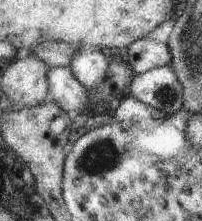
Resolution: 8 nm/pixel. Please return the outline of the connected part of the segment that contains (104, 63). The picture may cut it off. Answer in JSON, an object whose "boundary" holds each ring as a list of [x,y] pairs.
{"boundary":[[[82,47],[69,67],[73,75],[88,89],[97,89],[107,79],[110,61],[101,49]]]}

